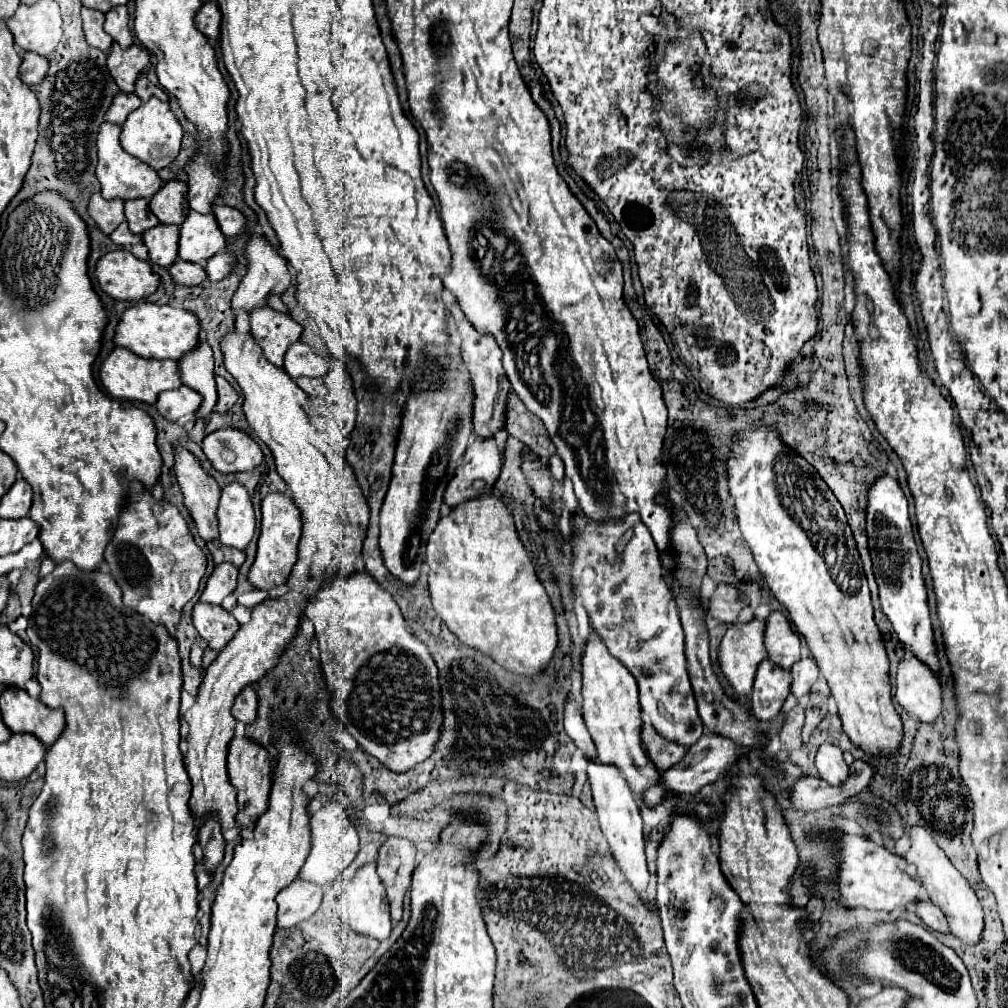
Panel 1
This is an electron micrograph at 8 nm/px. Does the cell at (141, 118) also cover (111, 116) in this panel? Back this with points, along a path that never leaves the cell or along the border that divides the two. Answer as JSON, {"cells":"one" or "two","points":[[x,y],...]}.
{"cells":"two","points":[[121,126],[126,122],[128,115],[132,113],[132,111],[135,111],[137,109],[137,106],[140,106],[143,102]]}

